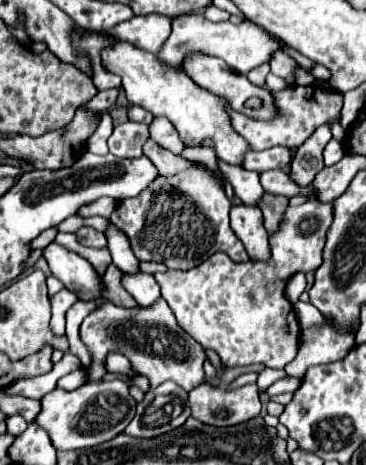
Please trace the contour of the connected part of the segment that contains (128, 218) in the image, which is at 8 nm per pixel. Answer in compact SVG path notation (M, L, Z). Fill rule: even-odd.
M191 169L175 177L159 177L149 191L121 201L113 211L113 223L125 231L139 261L165 263L169 269L191 269L217 251L227 253L239 263L249 259L243 243L229 227L231 201L209 173Z

